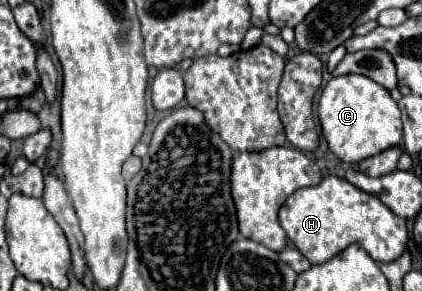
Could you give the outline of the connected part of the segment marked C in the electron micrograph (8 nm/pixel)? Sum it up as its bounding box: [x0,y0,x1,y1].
[318,74,402,162]

